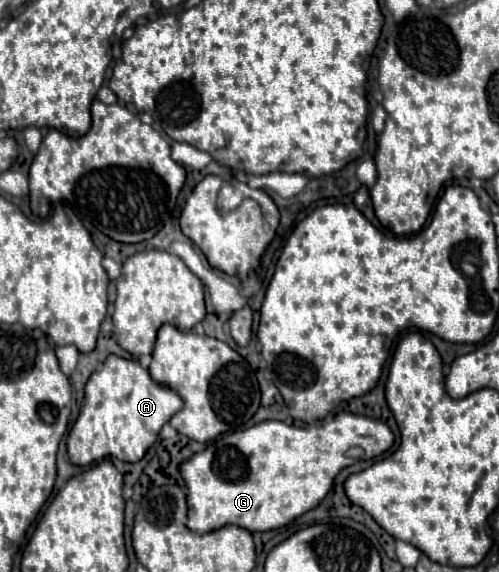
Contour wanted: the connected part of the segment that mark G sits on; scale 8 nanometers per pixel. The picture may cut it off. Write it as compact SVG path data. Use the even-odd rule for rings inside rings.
M350 412L308 428L266 420L244 432L224 434L180 466L188 488L188 528L196 534L208 534L228 524L250 532L278 530L316 508L340 470L358 460L376 458L392 444L394 434L384 422Z

